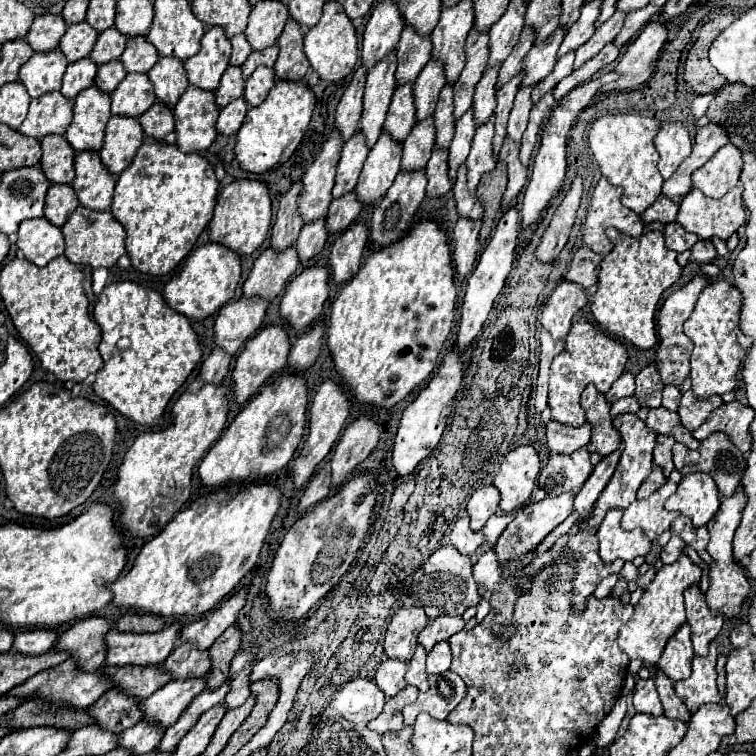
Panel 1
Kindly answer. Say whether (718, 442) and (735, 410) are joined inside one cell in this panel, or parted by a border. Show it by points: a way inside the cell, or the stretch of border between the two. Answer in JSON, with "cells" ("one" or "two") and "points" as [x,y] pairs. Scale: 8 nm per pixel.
{"cells":"two","points":[[701,442],[704,441],[704,439],[707,439],[712,433],[724,433],[724,435],[727,435],[729,437],[729,440],[743,454],[746,455]]}

